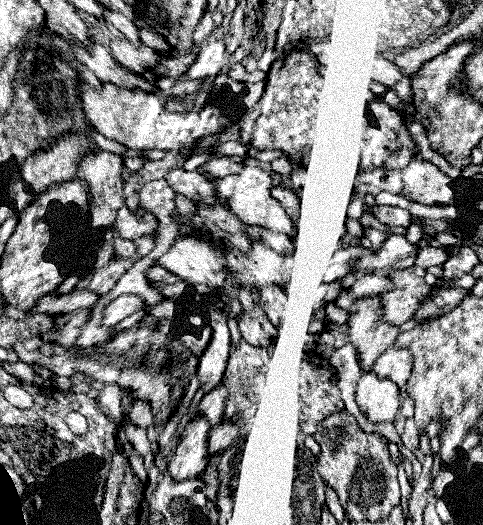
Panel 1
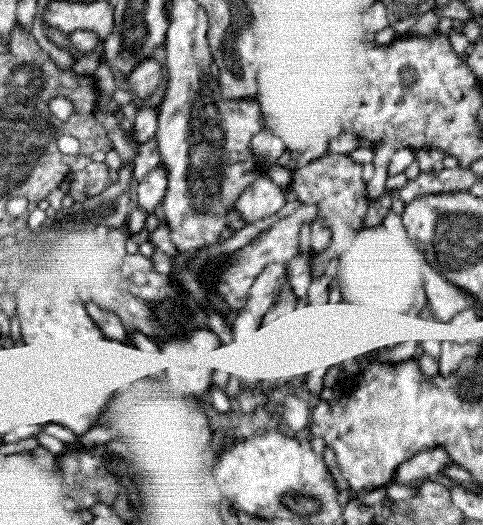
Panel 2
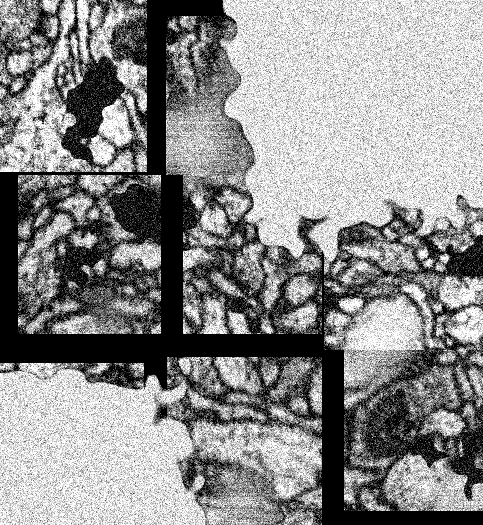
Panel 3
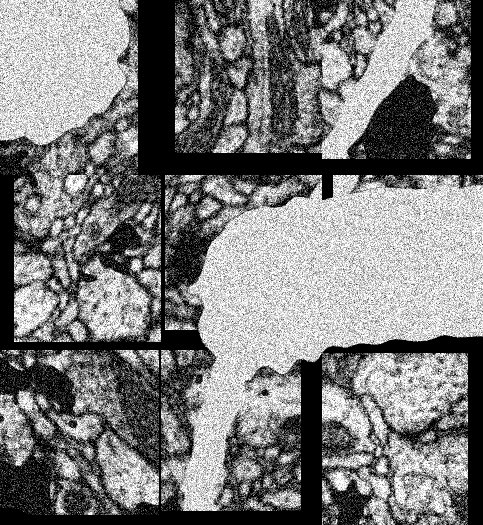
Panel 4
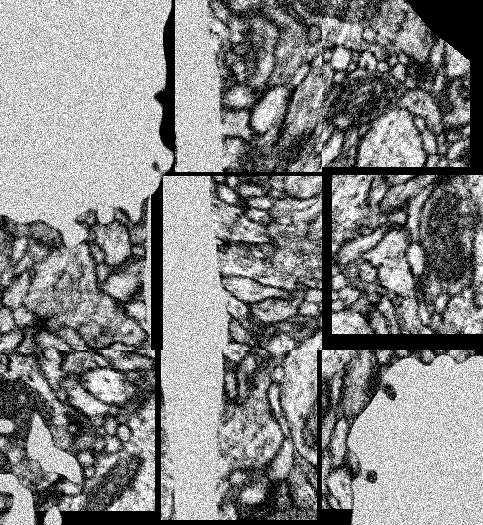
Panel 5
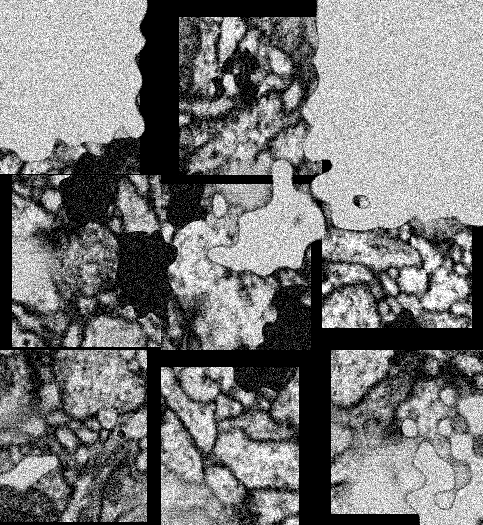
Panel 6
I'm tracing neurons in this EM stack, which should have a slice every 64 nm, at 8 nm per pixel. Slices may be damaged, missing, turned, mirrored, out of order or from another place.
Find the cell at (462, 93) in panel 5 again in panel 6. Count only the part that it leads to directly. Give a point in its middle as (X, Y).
(413, 280)

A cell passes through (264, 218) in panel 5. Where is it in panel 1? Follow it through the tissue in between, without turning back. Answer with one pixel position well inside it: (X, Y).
(156, 274)

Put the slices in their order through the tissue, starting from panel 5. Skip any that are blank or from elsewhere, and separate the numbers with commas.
5, 2, 4, 3, 1, 6

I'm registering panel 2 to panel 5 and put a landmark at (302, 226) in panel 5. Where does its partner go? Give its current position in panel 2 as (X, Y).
(149, 293)

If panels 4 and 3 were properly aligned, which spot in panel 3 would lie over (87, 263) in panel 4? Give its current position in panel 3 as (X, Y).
(416, 296)

